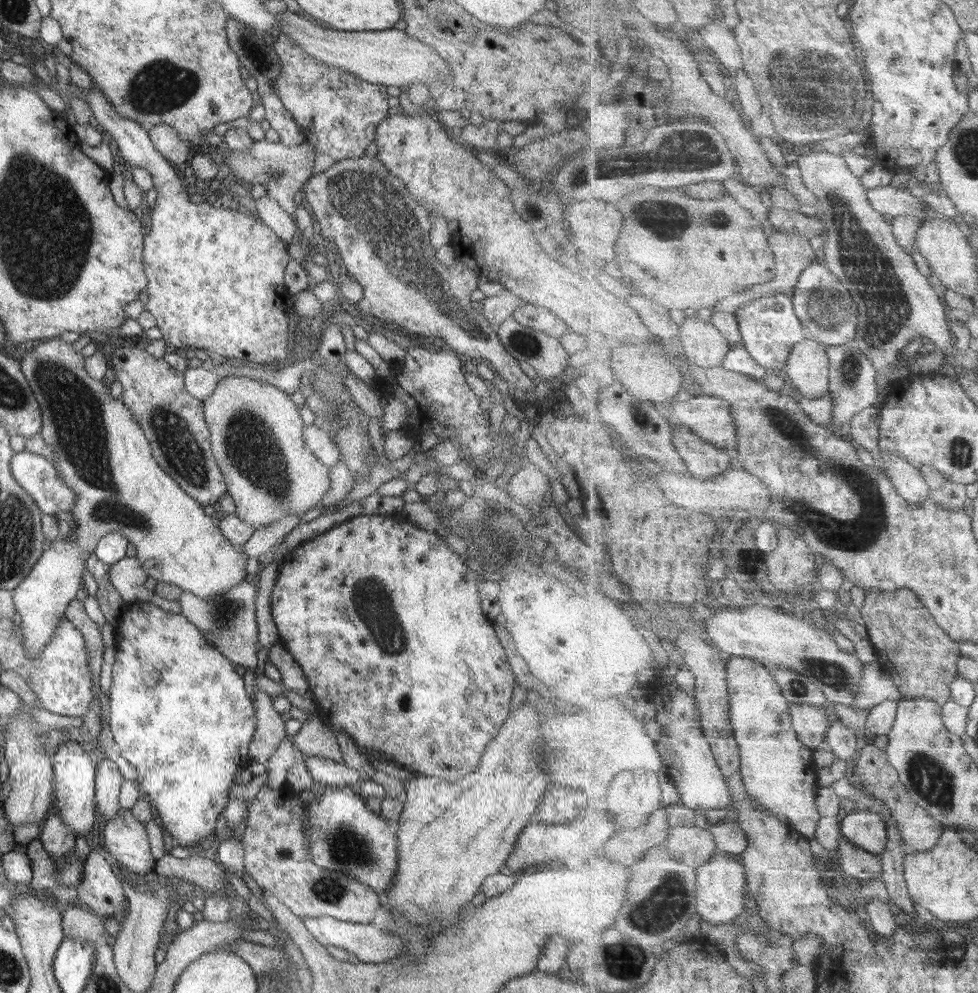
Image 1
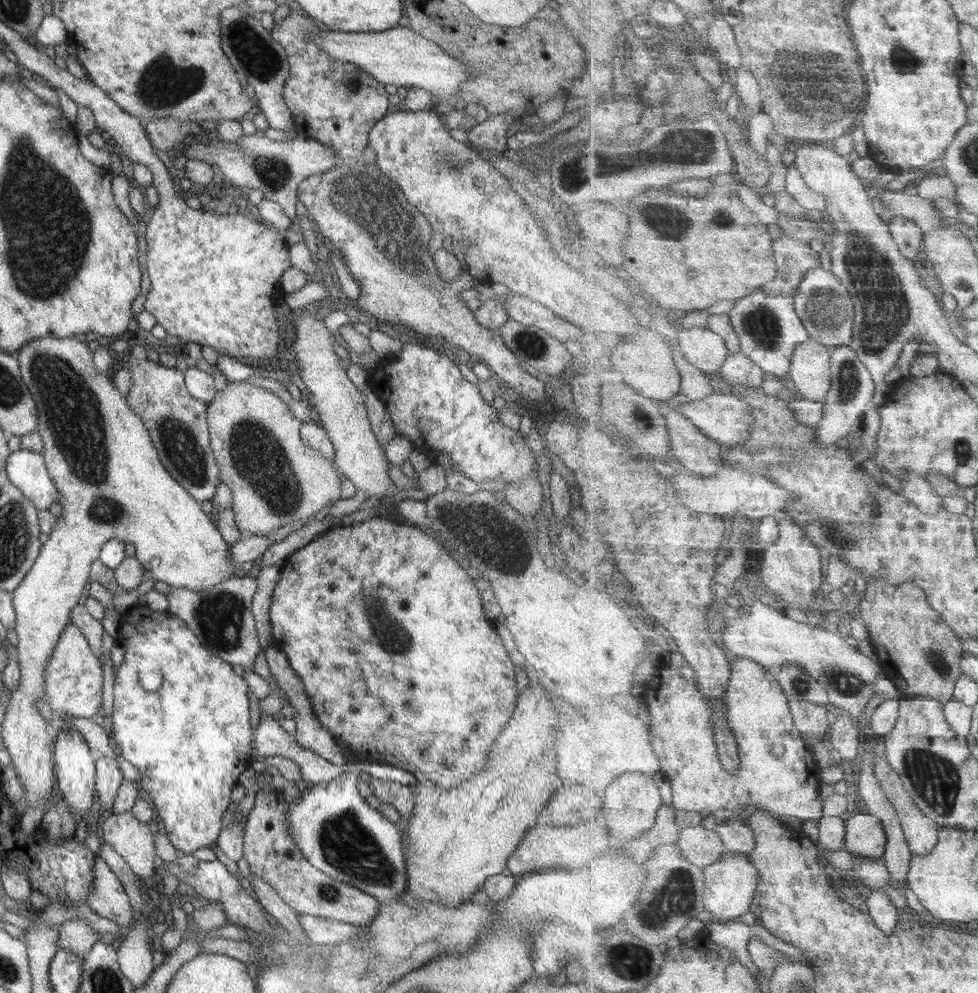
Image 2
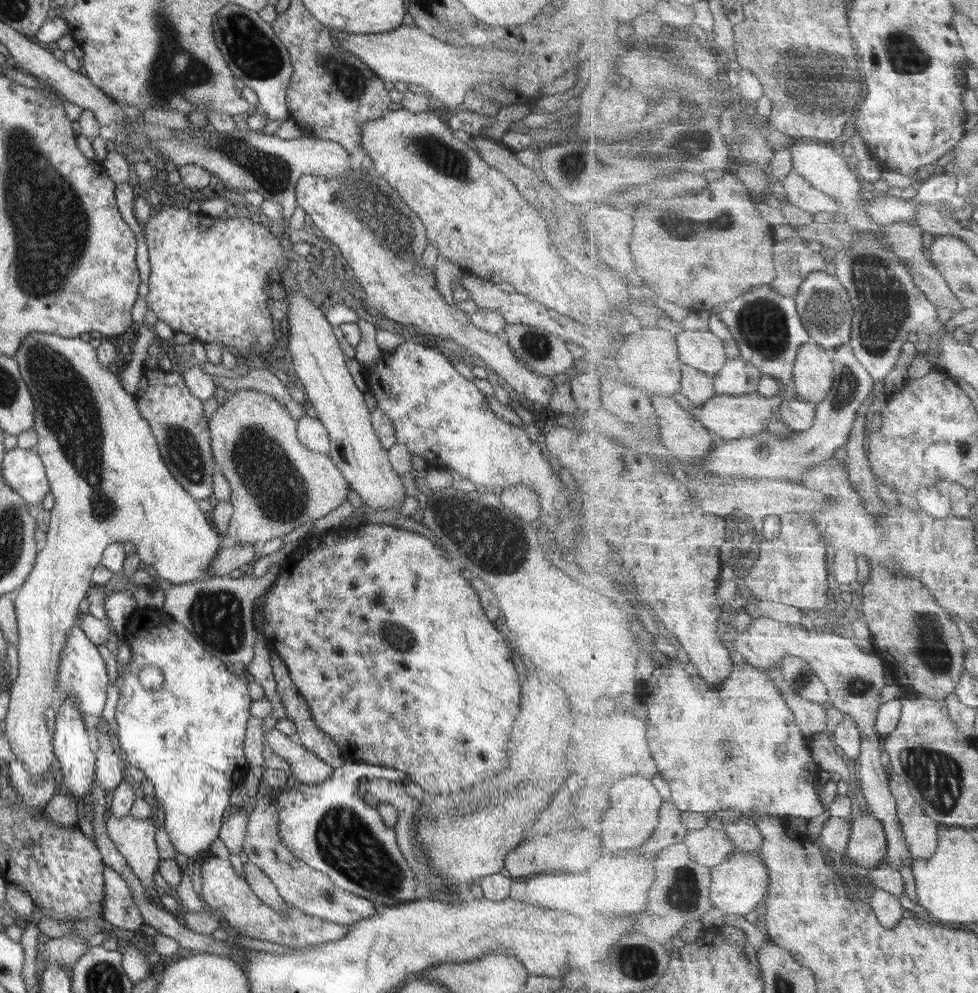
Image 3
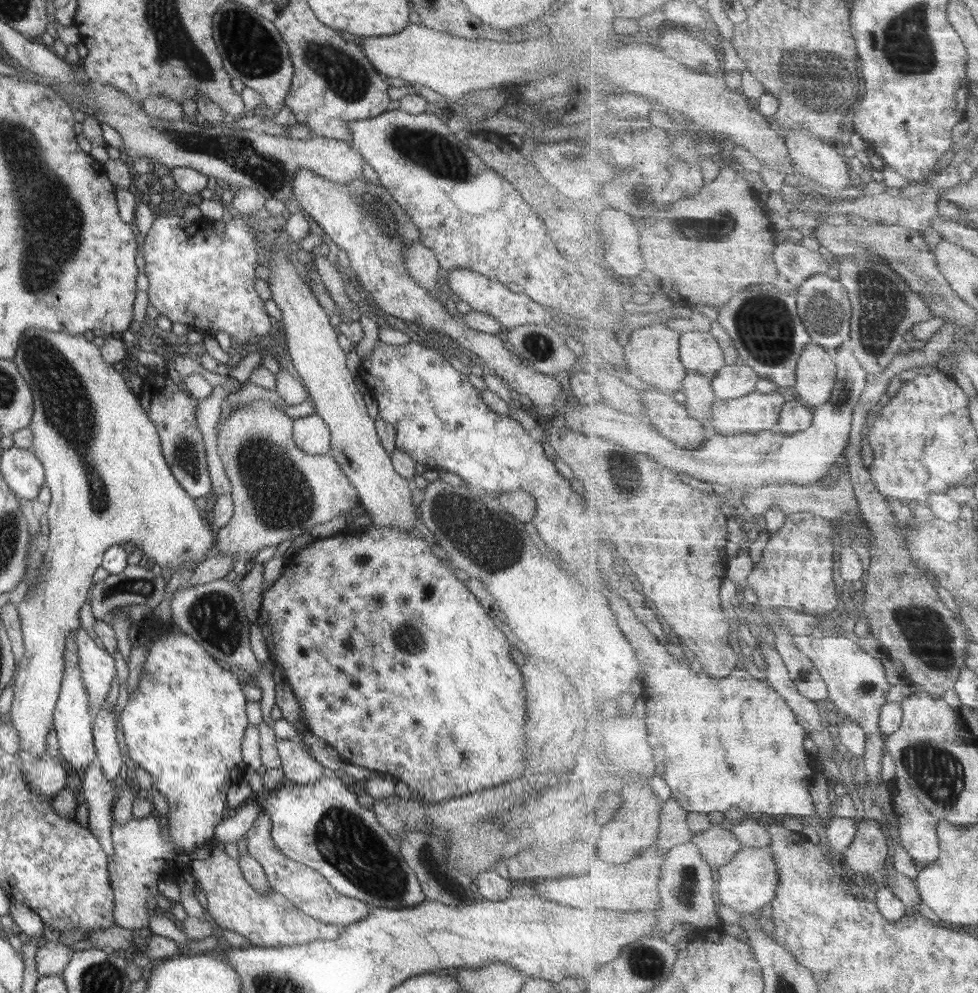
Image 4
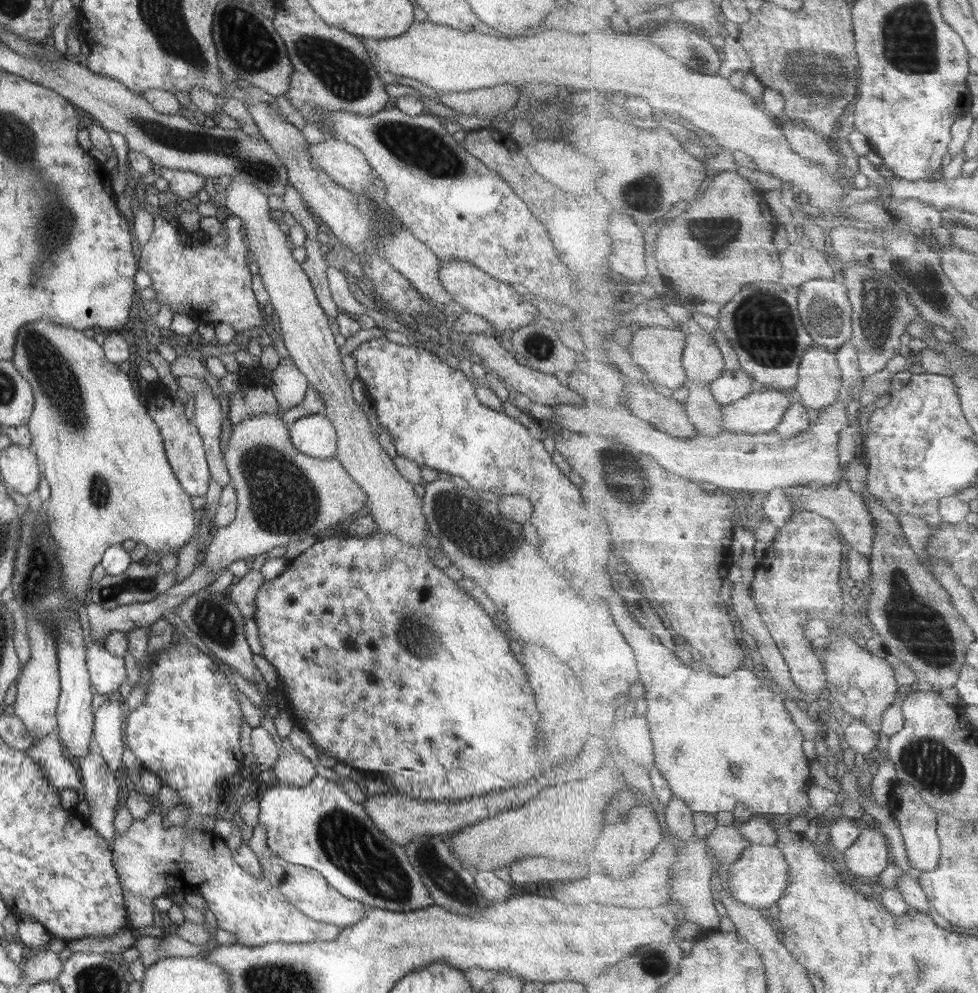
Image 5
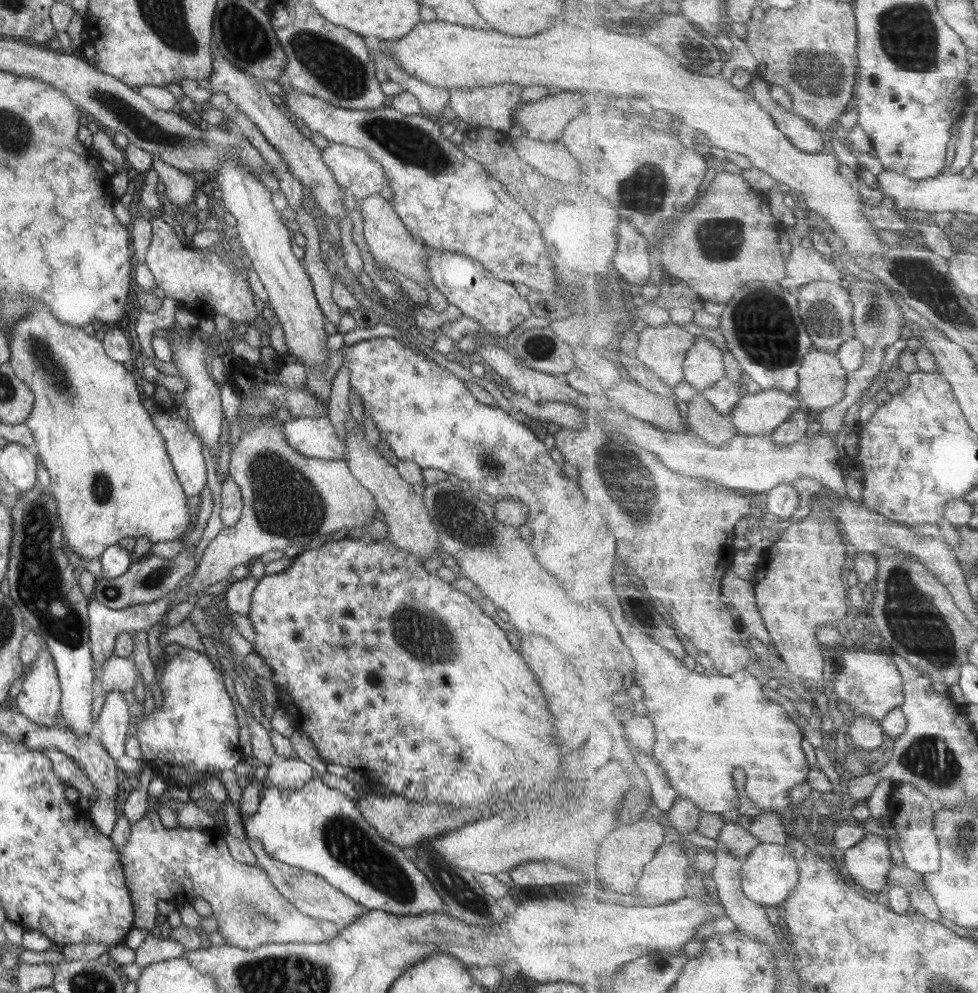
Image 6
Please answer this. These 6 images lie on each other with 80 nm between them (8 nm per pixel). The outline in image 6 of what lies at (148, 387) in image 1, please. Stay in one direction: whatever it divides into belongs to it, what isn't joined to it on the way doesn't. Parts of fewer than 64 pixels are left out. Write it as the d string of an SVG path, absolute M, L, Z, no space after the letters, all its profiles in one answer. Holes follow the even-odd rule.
M156 406L157 412L151 415L154 427L163 437L166 453L170 460L170 464L174 470L175 477L181 485L182 491L186 497L198 495L206 483L206 469L201 453L201 441L188 423L183 422L177 413L168 413L169 410L164 410L160 406Z

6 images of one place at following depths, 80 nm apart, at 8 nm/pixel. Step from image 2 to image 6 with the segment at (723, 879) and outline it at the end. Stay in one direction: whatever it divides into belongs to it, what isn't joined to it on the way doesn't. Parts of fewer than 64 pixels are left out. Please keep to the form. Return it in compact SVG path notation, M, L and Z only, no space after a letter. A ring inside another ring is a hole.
M767 843L757 846L741 865L741 886L746 897L764 907L781 907L799 885L800 871L797 865L794 852L787 846Z

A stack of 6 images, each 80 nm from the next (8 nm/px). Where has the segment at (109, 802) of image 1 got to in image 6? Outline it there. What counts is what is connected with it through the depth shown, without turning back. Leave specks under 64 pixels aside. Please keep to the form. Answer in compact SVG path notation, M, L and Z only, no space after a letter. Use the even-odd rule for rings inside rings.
M117 689L104 694L104 703L98 719L93 723L99 730L101 746L111 759L116 761L123 756L123 744L128 736L129 710L123 693Z

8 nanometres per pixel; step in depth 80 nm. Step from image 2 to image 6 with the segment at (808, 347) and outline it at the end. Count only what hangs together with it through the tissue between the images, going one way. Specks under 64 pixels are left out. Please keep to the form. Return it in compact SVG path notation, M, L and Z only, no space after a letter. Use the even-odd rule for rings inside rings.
M814 348L800 369L798 397L806 410L821 412L845 397L848 371L836 354Z

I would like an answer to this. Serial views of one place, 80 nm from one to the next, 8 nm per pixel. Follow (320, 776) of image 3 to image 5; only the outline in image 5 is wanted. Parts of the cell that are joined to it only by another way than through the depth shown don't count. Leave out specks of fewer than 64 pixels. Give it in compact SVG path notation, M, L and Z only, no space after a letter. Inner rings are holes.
M287 740L279 746L277 760L269 769L279 785L304 787L316 775L313 765L295 751Z

